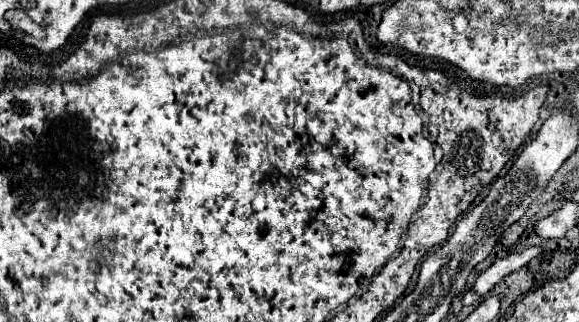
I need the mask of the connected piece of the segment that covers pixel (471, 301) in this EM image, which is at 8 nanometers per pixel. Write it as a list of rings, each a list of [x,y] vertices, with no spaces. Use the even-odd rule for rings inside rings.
[[[529,247],[529,249],[525,249],[523,253],[509,255],[509,257],[501,259],[501,261],[495,261],[489,269],[485,269],[485,271],[477,277],[473,289],[469,289],[469,291],[463,295],[463,305],[477,305],[505,275],[509,275],[509,273],[525,267],[525,265],[527,265],[531,259],[535,259],[539,253],[541,253],[541,247]]]

